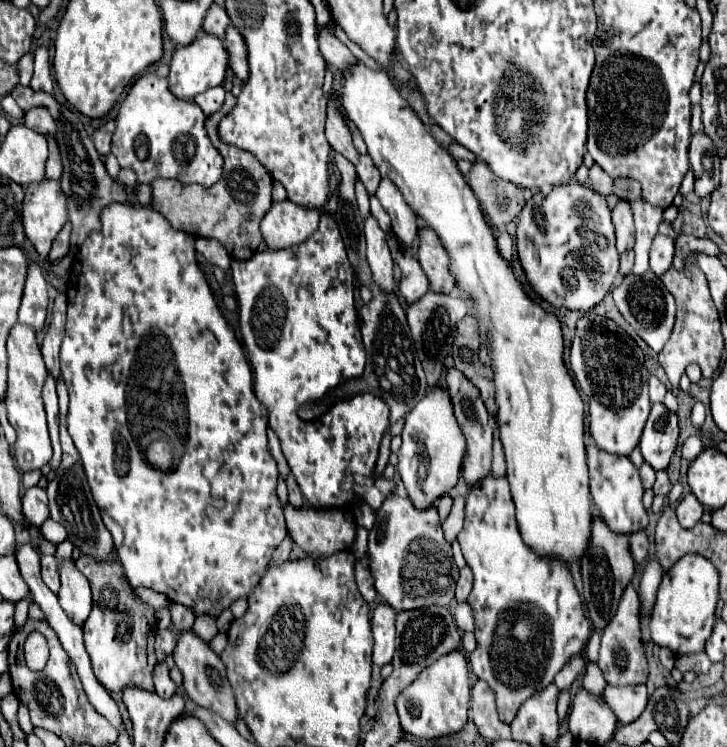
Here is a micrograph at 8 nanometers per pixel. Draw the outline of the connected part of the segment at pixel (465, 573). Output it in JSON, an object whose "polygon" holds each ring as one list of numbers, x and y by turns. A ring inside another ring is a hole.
{"polygon":[[463,567,459,571,459,581,457,581,457,589,455,589,455,597,457,601,467,601,469,593,471,593,471,587,473,587,473,573,469,567]]}

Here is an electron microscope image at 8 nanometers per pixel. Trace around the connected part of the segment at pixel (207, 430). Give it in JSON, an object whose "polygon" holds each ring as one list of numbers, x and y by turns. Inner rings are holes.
{"polygon":[[111,203,101,211,99,231,93,231,87,241,81,245,75,257,75,269,71,271,67,287,67,329,61,345,61,373,69,389,69,413,65,417,67,431,81,455,81,463,97,501,105,527,113,535,115,553,123,565,125,577,133,589,149,587,159,593,165,593,169,601,183,603,195,613,219,615,229,609,237,599,247,597,253,587,261,581,275,549,287,537,287,525,279,497,275,493,277,485,277,465,267,447,267,411,255,397,253,373,245,359,245,353,235,337,235,331,229,327,221,315,211,287,201,271,195,255,195,237,185,231,177,231,171,223,153,207,131,205,131,203],[143,435,163,435,173,447,183,447,183,457,175,469,161,471,147,463,137,445,137,437]]}

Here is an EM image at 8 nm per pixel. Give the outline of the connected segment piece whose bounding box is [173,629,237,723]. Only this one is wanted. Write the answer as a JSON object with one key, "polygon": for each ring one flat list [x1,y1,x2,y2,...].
{"polygon":[[193,629,189,631,179,631,177,633,177,645,173,651,173,659,179,667,179,671,183,673,183,687,185,693,201,707,207,707,211,711,215,711,219,717,223,717,225,721,233,723,237,719,237,707,235,707,235,697,233,697,233,689,227,681,225,675,225,665,221,663,221,659,211,651,211,647,195,635]]}

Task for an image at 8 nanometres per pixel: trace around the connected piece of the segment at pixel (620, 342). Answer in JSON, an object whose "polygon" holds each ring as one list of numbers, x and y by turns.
{"polygon":[[587,315,587,317,581,317,577,321,575,337,573,337,573,343,571,343,569,363,571,363,577,385,589,397,591,437,595,439,595,443,601,449,605,449,609,453,629,455,639,443,645,419,647,419,649,409,651,409,651,401,649,401,649,393,647,393,649,371,645,369,645,355,643,355,641,347,615,321,611,321,607,317,599,317,599,315]]}

